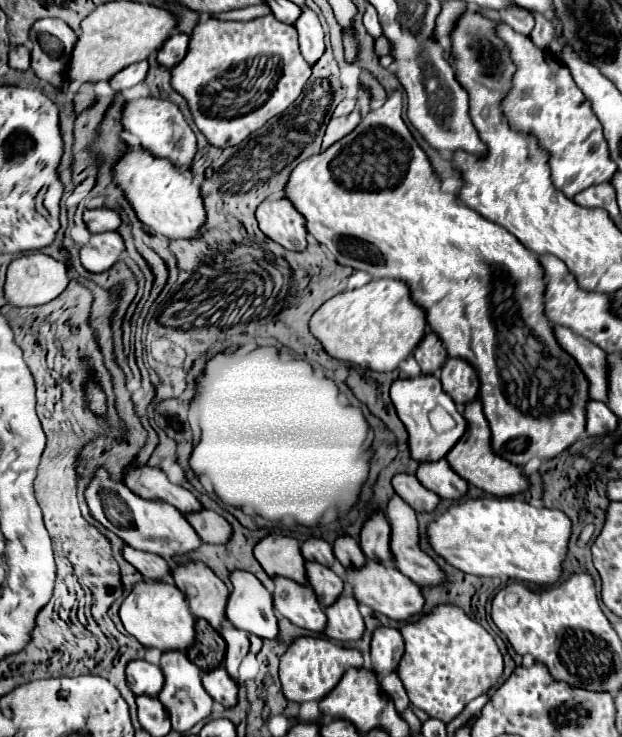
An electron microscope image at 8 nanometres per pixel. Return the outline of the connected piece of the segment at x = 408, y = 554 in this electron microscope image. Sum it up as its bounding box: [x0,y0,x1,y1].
[386,495,448,587]

